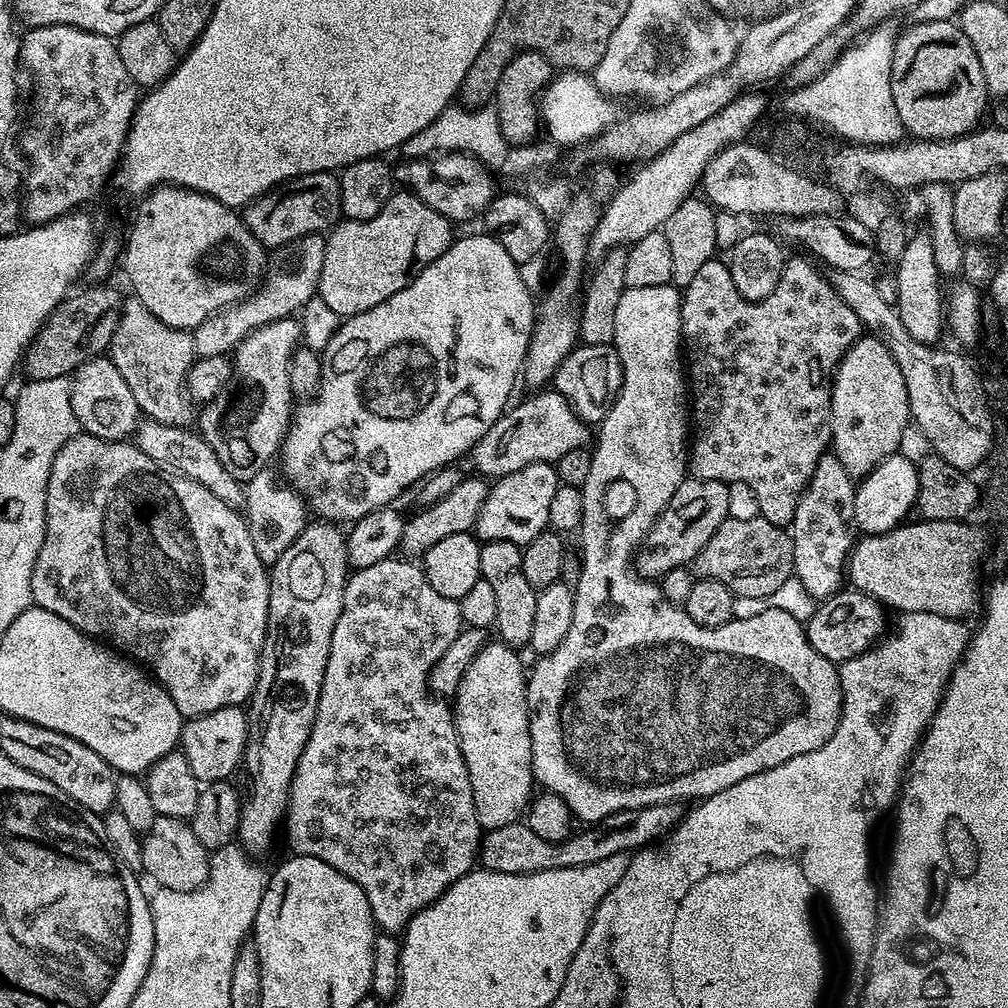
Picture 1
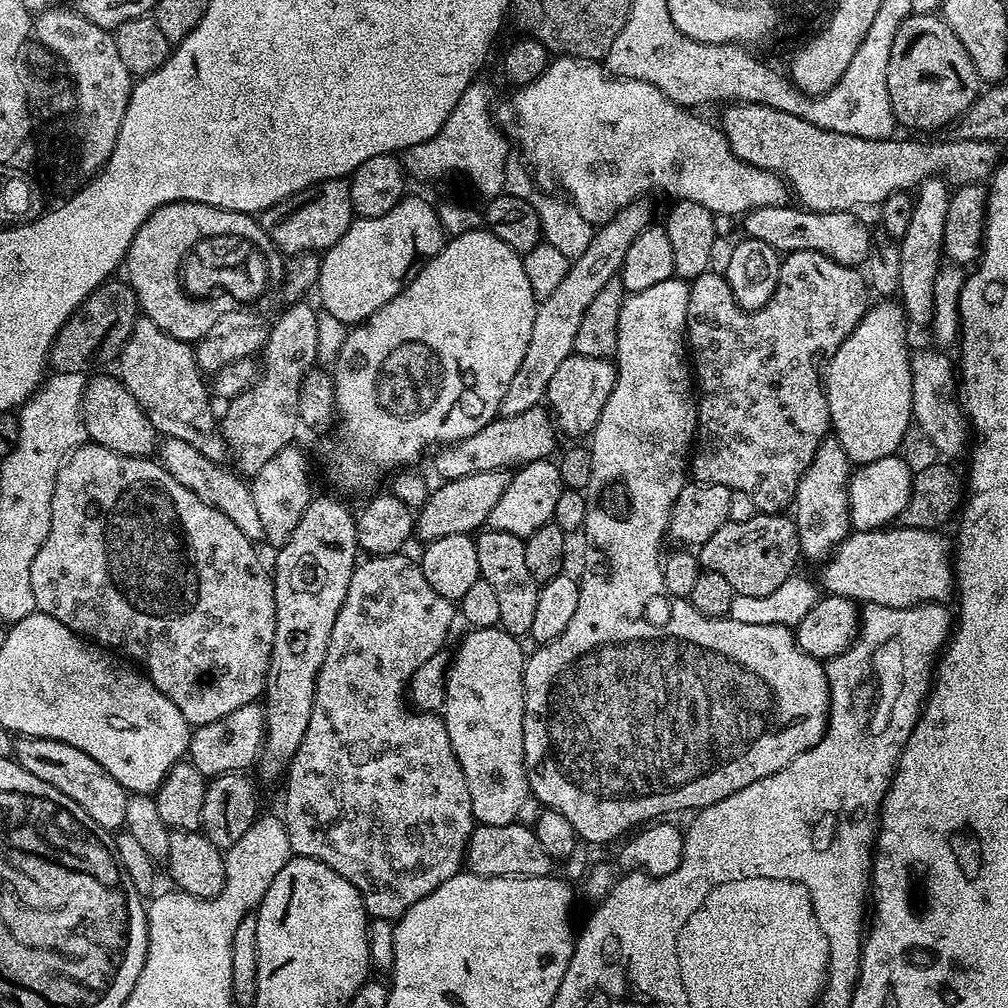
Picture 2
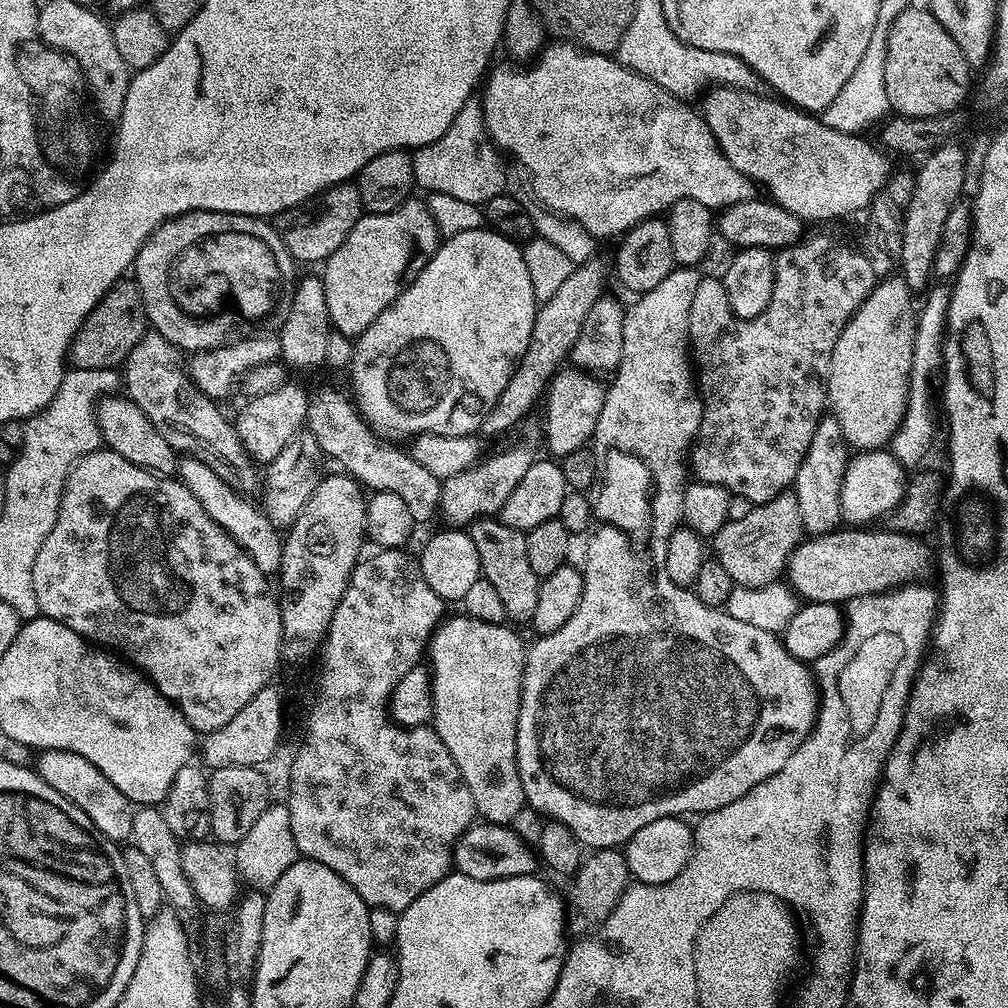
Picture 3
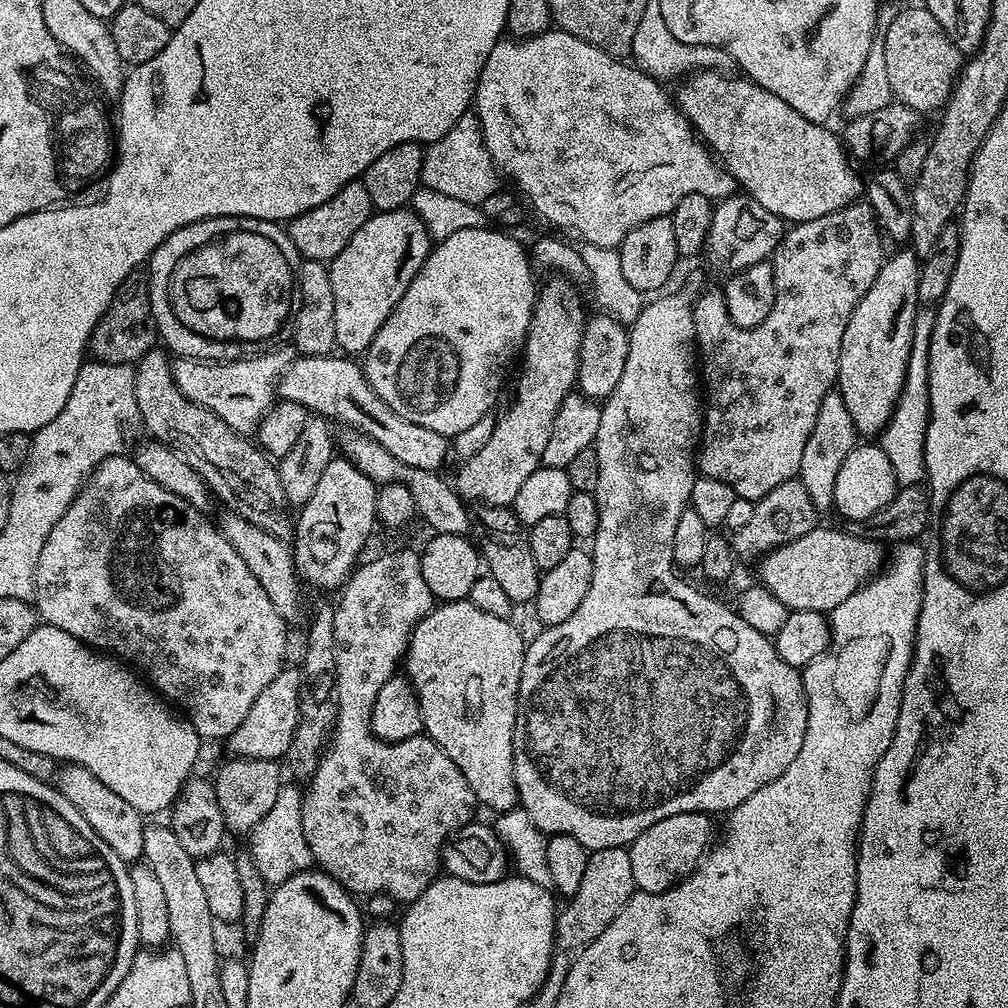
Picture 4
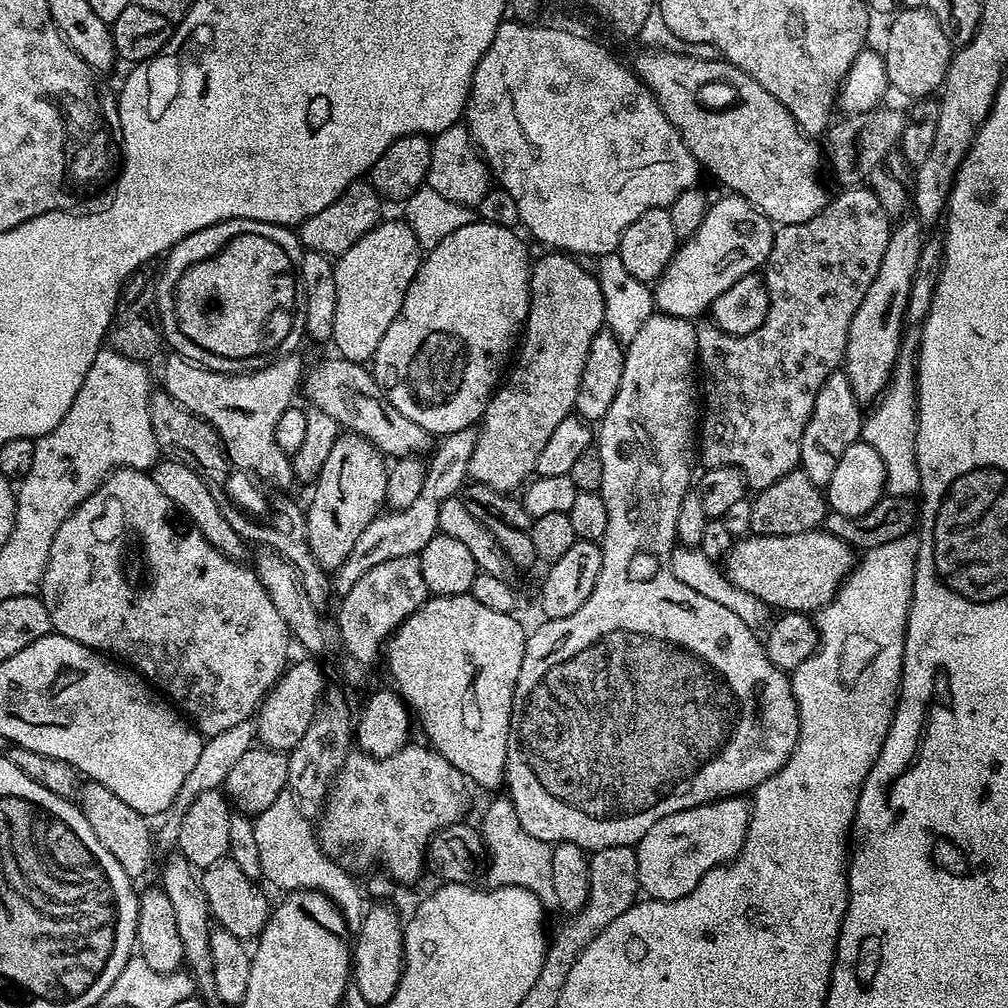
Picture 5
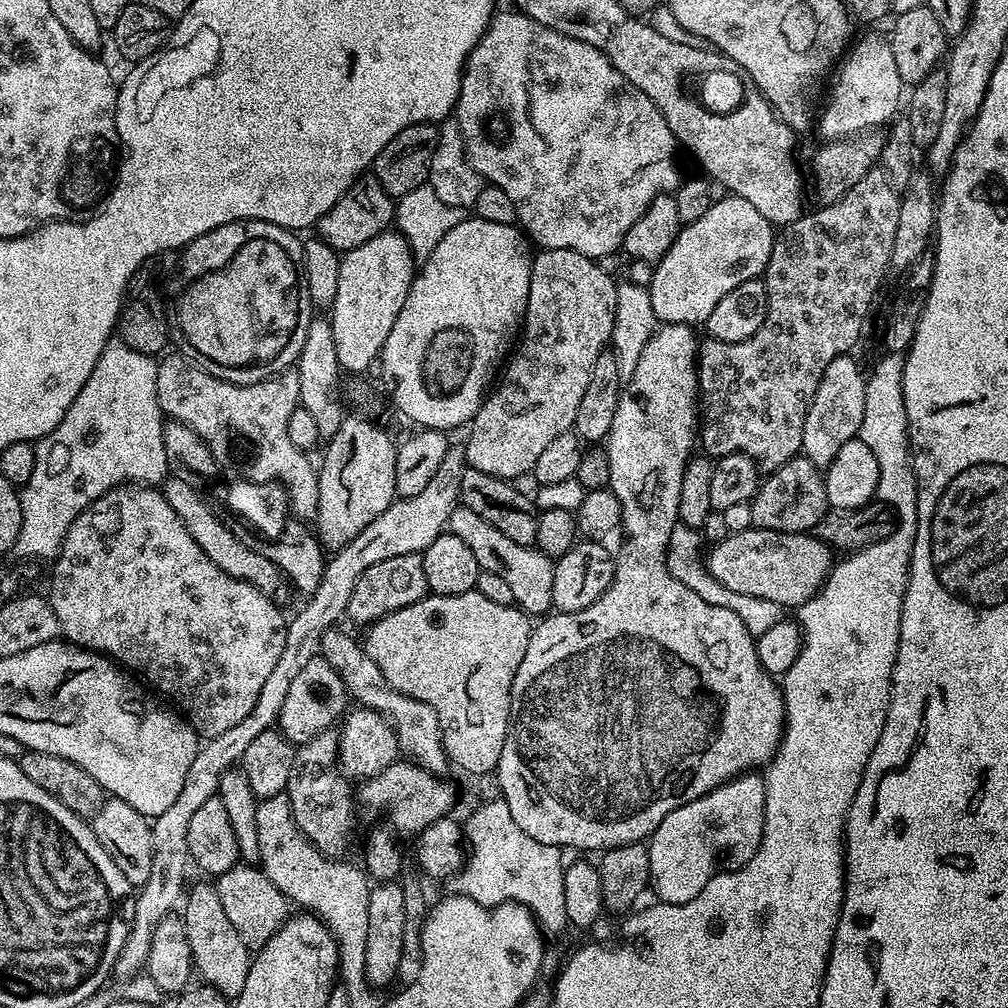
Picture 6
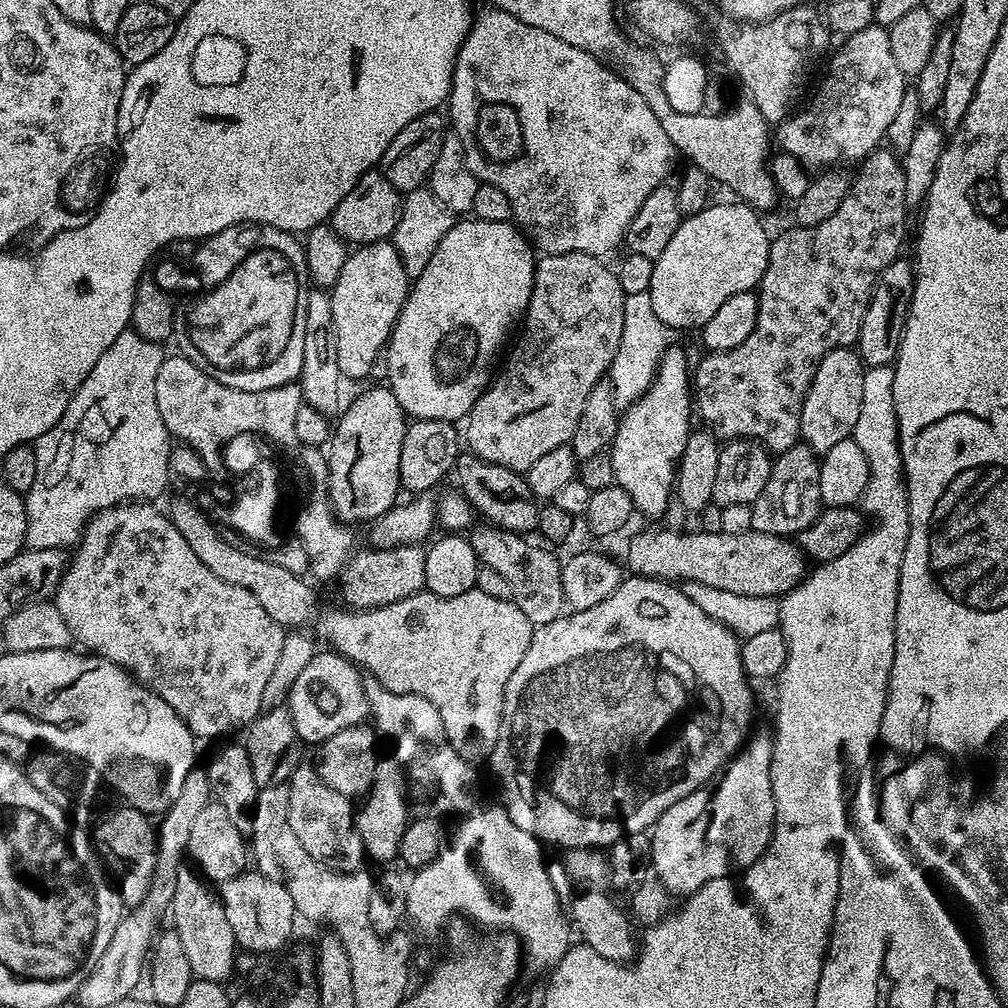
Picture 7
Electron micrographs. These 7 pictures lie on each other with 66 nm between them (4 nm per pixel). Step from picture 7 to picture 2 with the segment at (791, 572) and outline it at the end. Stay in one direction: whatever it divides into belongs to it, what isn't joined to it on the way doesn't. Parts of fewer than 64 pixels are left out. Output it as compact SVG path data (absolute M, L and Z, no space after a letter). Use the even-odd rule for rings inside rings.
M889 526L872 532L853 531L836 547L835 552L823 561L819 583L825 593L845 596L861 605L877 604L891 608L912 608L925 602L944 602L954 592L954 564L950 559L950 540L939 536L931 528L902 528Z

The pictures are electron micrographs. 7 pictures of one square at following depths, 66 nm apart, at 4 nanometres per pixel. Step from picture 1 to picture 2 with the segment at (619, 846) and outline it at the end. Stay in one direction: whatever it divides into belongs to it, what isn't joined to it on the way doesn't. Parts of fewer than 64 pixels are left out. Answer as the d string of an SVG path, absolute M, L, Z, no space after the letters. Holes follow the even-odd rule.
M519 822L506 826L476 824L464 849L464 864L467 871L482 878L542 878L554 872L552 856L542 850L535 827Z

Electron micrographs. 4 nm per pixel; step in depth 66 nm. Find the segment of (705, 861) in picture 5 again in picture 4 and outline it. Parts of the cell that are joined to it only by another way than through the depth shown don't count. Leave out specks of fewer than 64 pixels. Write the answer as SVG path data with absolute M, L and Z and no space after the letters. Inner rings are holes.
M683 812L642 830L628 848L635 887L642 892L665 892L682 883L699 866L713 843L712 820L706 812Z

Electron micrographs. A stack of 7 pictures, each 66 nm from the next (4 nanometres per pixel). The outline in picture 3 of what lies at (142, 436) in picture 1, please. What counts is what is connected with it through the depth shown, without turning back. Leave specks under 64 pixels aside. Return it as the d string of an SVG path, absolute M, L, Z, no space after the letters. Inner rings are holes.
M185 455L179 461L178 478L194 494L194 498L198 498L202 510L206 510L206 514L210 514L210 518L214 518L214 522L218 522L218 526L222 526L222 530L226 530L226 534L238 542L238 546L252 559L254 566L258 566L258 570L266 574L279 573L284 553L281 529L275 528L263 511L257 505L256 508L252 505L253 501L249 497L241 496L225 480L218 478L218 474L214 474L206 462L190 455Z

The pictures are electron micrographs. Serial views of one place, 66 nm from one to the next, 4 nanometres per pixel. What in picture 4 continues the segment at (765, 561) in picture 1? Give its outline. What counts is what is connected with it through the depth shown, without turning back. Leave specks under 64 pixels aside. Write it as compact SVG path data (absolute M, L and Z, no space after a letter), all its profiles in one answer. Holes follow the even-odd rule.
M800 479L782 482L782 486L774 486L770 494L755 501L754 514L750 514L750 522L746 522L746 526L735 529L731 537L735 555L740 558L743 556L756 558L786 542L794 542L794 538L802 538L802 534L818 526L816 516L818 516L818 510L810 494L806 494L806 486L802 486Z

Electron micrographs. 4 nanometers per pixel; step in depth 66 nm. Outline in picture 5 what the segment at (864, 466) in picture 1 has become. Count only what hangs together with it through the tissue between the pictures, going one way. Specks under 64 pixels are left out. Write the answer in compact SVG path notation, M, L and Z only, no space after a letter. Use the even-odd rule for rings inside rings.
M916 218L906 219L901 219L901 224L892 228L886 242L886 254L882 254L882 266L878 266L878 274L874 282L870 282L866 298L862 298L862 306L858 306L850 322L842 371L850 378L850 386L861 402L875 401L888 387L888 379L900 356L900 338L906 331L910 286L924 259L925 225Z

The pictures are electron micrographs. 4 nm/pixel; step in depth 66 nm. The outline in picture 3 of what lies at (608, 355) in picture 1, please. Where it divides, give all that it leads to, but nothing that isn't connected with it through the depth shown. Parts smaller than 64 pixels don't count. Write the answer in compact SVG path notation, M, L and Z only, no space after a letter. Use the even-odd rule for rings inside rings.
M564 366L552 377L546 390L548 413L544 416L544 440L553 457L562 458L585 447L595 437L598 414L602 414L606 384L599 375L582 372L575 366Z

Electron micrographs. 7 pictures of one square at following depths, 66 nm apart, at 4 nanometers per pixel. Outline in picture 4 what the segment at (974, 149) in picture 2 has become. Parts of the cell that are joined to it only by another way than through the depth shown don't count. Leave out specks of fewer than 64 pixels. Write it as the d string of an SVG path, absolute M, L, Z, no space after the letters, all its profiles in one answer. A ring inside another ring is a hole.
M701 70L693 72L691 77L685 79L677 92L674 92L674 103L680 112L688 119L692 129L696 132L697 137L703 140L708 151L723 164L724 169L733 176L737 185L747 195L751 196L754 202L758 202L758 206L766 206L766 210L770 210L770 214L777 216L779 220L791 222L792 224L801 224L802 222L810 222L814 218L822 218L822 214L834 214L834 210L844 208L848 204L859 201L862 196L862 182L860 186L860 176L855 172L853 161L850 159L847 148L844 147L843 139L839 135L836 136L824 124L815 124L806 118L802 118L802 114L798 114L798 110L790 110L790 106L786 106L786 102L782 102L782 98L778 98L778 94L770 94L770 90L766 90L762 86L758 86L753 80L741 78L739 75L732 76L727 80L727 75L721 74L716 70Z

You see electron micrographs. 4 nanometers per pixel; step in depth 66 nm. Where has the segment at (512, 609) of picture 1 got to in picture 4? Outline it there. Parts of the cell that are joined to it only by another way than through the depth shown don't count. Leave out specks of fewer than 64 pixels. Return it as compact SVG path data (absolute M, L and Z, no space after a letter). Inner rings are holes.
M476 502L468 508L468 518L471 539L479 551L487 575L498 581L513 605L520 606L527 600L528 603L535 601L542 573L534 562L534 554L530 554L528 533L517 523L516 514L511 507Z

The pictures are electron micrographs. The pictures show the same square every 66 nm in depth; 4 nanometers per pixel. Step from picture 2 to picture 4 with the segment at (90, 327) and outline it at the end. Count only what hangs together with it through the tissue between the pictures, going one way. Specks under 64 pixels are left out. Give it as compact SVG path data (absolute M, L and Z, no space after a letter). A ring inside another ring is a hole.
M137 270L124 280L119 295L106 310L106 314L102 314L98 326L94 326L87 351L102 362L135 365L147 352L153 351L157 344L158 333L150 306L148 277L143 271Z

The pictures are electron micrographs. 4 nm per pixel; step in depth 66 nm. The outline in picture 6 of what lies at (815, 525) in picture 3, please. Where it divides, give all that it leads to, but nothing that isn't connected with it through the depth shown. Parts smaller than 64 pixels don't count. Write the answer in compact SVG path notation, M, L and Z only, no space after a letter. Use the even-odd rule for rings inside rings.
M845 354L834 358L814 390L814 402L810 402L806 414L806 426L802 426L802 446L800 451L814 466L827 470L834 462L834 454L846 446L846 442L857 439L862 426L862 414L866 410L866 390L864 389L865 373L860 373L855 355Z

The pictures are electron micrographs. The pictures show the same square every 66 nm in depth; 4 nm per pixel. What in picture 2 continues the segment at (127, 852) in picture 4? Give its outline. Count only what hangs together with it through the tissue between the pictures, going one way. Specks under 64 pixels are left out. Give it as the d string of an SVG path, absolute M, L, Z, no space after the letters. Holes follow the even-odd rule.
M25 736L15 741L14 759L17 764L30 770L34 778L42 778L42 782L50 782L50 786L62 790L62 794L78 802L78 806L82 806L82 810L86 810L86 814L90 814L90 818L94 818L98 826L109 830L124 828L126 802L130 793L114 778L110 778L110 774L106 774L106 770L102 770L102 766L98 766L98 762L90 758L90 754L78 750L78 746L70 746L66 742L57 740Z

